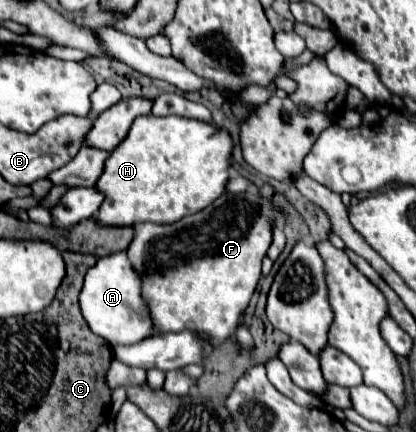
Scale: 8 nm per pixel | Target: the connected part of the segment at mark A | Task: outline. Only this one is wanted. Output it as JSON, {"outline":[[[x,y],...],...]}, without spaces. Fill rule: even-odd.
{"outline":[[[126,252],[100,258],[86,272],[86,280],[78,302],[88,328],[98,336],[106,338],[112,347],[134,344],[146,336],[152,336],[152,322],[148,316],[148,308],[140,298],[140,280],[132,270]]]}

